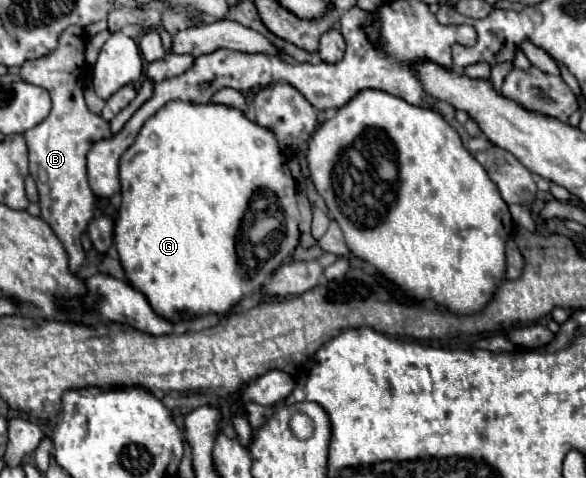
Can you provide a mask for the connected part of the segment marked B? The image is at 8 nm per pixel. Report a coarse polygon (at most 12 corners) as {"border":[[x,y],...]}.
{"border":[[84,28],[28,60],[24,82],[46,88],[48,118],[24,132],[40,216],[70,272],[96,210],[86,178],[110,124],[84,102]]}

